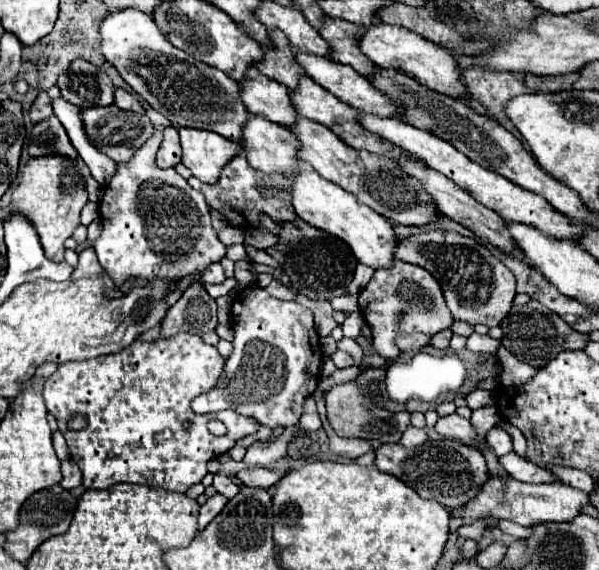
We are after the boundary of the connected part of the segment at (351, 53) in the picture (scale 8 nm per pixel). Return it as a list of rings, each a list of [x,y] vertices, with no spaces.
[[[326,17],[324,27],[318,31],[328,41],[330,55],[334,57],[336,63],[350,65],[364,77],[370,77],[370,73],[374,73],[376,65],[360,51],[360,37],[364,31],[362,27],[342,21],[342,19]]]

